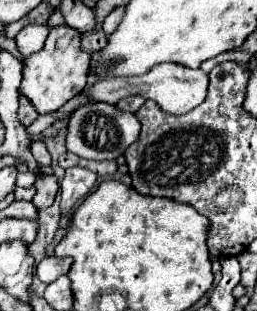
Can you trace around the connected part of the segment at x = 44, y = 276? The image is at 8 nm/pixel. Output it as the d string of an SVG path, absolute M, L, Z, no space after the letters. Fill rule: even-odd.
M44 257L38 267L36 267L36 275L42 283L52 283L56 281L60 275L66 275L70 271L70 265L72 265L72 259L66 257L66 259L60 259L60 257Z

